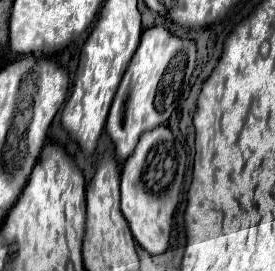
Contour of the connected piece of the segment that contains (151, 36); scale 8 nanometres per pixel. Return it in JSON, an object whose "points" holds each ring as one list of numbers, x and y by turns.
{"points":[[153,26,153,28,143,32,141,44,139,44,133,60,129,62,129,68,127,68,127,72,125,72,121,84,119,84,119,90,115,94,113,104,111,104,111,112,109,112,107,128,105,128,107,134,111,136,111,140,115,142,115,152,117,152,117,158,121,162,125,162,131,156,131,152,137,146,139,136,145,130,151,130,151,128,157,128,161,124,167,124,169,114,157,110,155,94,157,94,157,86,159,86,159,80,163,78,165,68,169,66,171,58,179,50,183,50,183,46,185,46,185,40,173,36,163,26]]}

